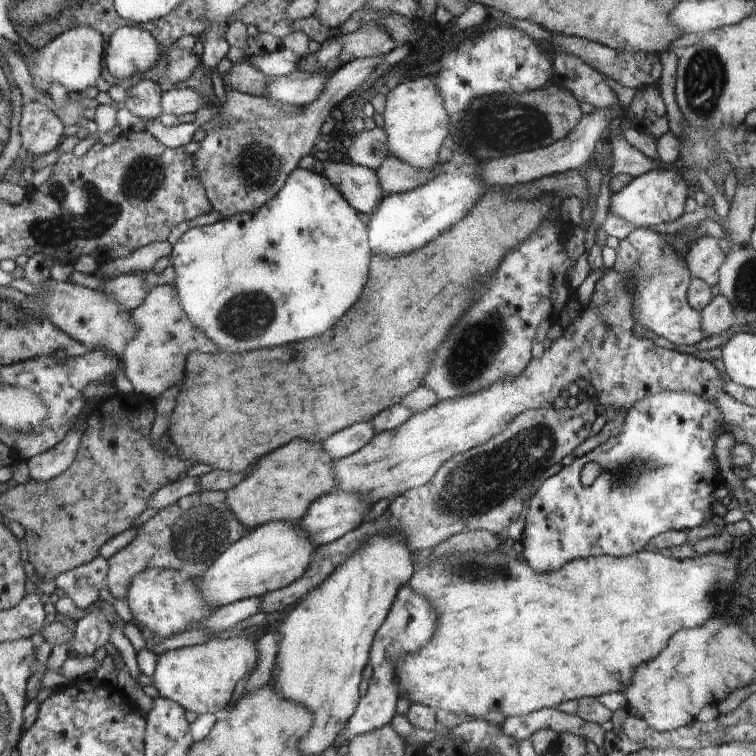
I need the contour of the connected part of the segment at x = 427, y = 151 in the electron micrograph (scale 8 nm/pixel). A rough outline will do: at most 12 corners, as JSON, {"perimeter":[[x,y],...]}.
{"perimeter":[[436,77],[386,95],[388,150],[414,168],[439,164],[451,119]]}

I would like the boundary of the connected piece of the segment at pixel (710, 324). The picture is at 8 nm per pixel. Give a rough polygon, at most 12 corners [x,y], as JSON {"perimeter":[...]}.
{"perimeter":[[719,293],[699,314],[706,337],[720,336],[736,322]]}

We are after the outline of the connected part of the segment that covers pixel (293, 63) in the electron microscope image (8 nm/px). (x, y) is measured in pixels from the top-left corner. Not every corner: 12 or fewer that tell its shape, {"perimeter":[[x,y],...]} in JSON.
{"perimeter":[[286,47],[257,55],[249,61],[264,76],[288,76],[300,60]]}

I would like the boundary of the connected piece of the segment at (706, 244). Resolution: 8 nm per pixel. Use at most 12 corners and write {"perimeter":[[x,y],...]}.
{"perimeter":[[700,236],[686,254],[691,276],[715,289],[726,253],[714,237]]}

